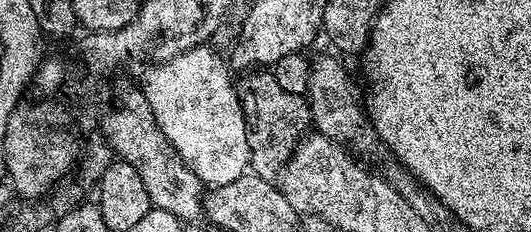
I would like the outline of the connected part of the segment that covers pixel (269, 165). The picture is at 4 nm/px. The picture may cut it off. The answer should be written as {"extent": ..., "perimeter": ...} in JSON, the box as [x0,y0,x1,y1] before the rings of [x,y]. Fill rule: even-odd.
{"extent":[238,67,312,182],"perimeter":[[[260,67],[248,71],[239,78],[238,92],[240,106],[248,128],[248,146],[250,147],[250,169],[262,179],[270,182],[277,180],[278,174],[292,157],[296,144],[312,125],[311,109],[306,96],[290,95],[278,84],[278,79],[267,68]]]}

